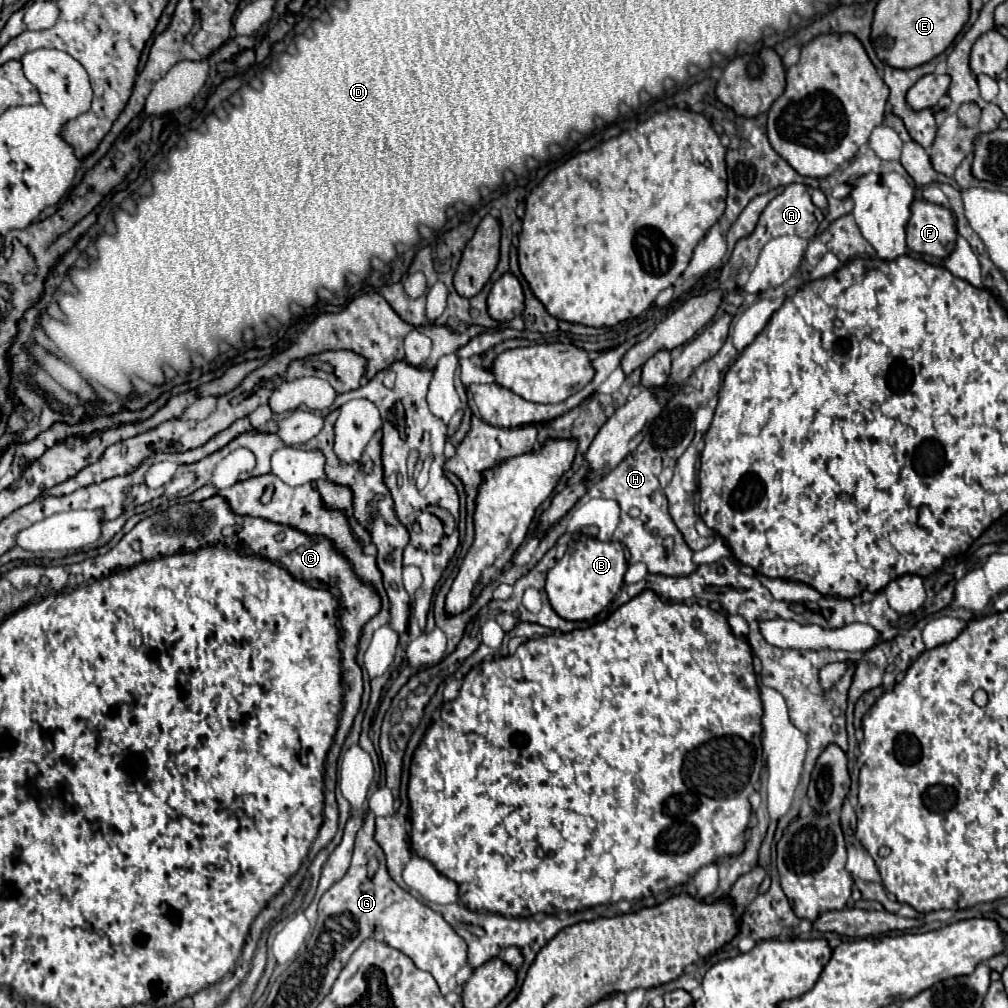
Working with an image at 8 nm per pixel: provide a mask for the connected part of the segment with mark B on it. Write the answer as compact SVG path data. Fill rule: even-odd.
M577 540L567 548L565 556L547 574L545 592L553 610L573 622L591 620L601 614L613 596L623 586L623 574L627 570L627 560L621 542L601 542L601 540Z

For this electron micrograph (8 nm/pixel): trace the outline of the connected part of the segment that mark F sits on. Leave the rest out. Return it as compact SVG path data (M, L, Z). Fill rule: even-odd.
M921 198L913 200L911 220L907 224L909 250L945 260L945 256L953 252L953 240L957 240L957 236L957 220L951 210Z

